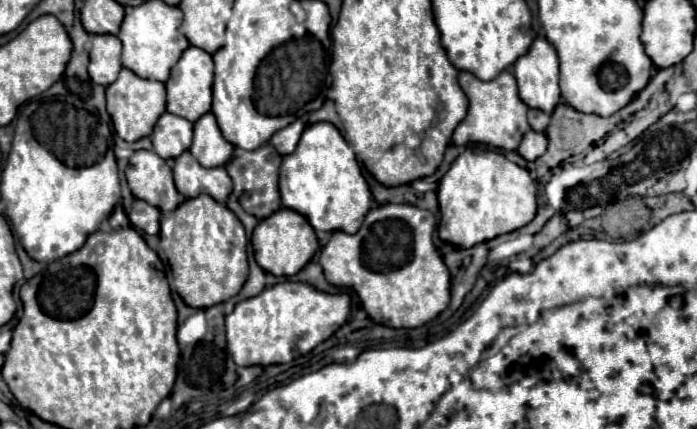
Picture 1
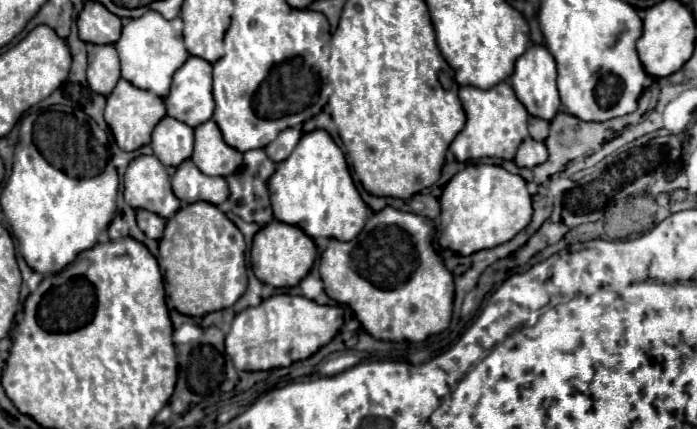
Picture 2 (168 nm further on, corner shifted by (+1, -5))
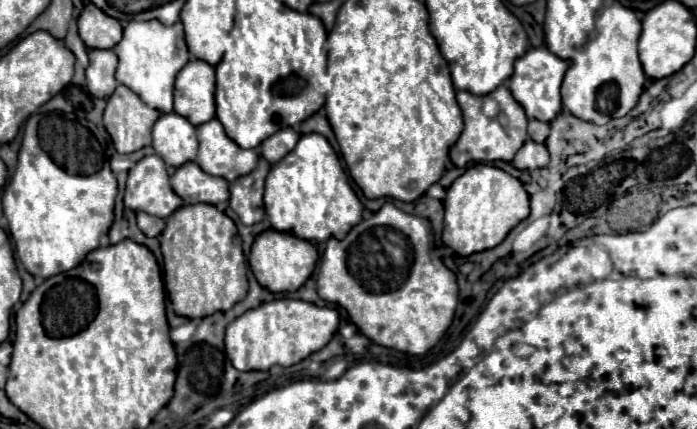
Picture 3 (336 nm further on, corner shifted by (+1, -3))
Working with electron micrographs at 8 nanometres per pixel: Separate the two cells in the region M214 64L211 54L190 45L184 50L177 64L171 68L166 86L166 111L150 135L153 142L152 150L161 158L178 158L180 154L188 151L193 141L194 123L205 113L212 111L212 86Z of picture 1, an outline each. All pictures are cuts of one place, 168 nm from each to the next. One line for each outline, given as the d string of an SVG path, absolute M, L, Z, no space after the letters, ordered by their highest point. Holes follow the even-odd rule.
M190 45L184 50L177 64L171 68L166 86L166 111L175 116L181 116L189 122L195 123L205 113L212 111L212 86L214 64L211 54Z
M165 111L150 135L152 150L161 158L178 158L193 141L194 123Z

